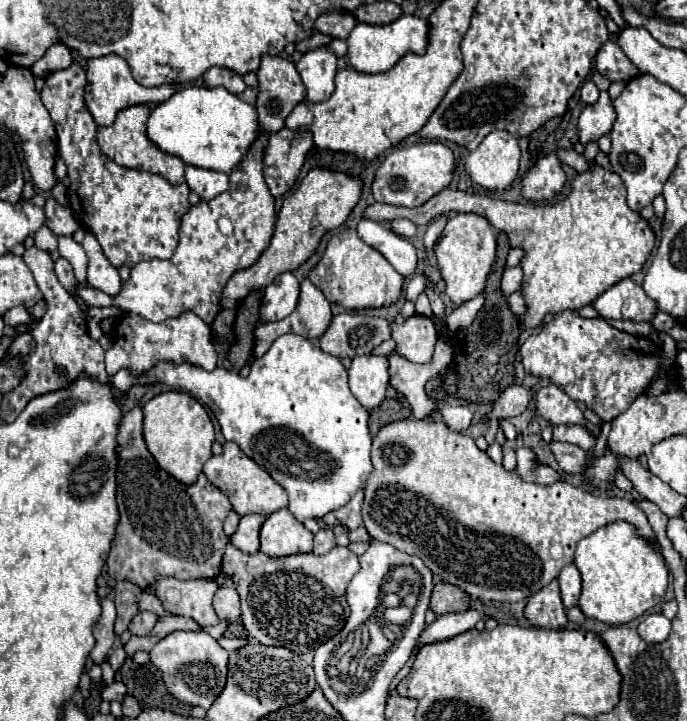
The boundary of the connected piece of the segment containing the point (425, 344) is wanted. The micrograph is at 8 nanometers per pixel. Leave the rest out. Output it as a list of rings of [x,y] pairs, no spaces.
[[[412,315],[402,325],[392,323],[392,335],[398,343],[396,351],[412,363],[430,363],[436,343],[436,331],[430,317]]]

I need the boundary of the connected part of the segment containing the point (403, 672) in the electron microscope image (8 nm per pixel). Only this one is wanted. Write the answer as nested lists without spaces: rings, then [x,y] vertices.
[[[414,651],[414,653],[412,653],[412,657],[410,657],[410,661],[407,661],[406,664],[404,665],[404,667],[402,667],[402,669],[397,673],[396,677],[394,677],[392,683],[390,684],[388,697],[390,696],[392,689],[395,689],[397,687],[398,683],[402,679],[404,679],[408,676],[408,673],[410,672],[410,669],[412,667],[412,663],[414,663],[414,657],[416,657],[416,653],[418,653],[418,651]]]

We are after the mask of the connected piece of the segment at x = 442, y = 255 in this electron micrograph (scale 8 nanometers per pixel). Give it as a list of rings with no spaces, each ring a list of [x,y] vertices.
[[[458,213],[448,219],[436,243],[436,259],[442,279],[446,281],[446,295],[454,303],[464,303],[484,291],[486,277],[496,259],[496,229],[482,215]]]

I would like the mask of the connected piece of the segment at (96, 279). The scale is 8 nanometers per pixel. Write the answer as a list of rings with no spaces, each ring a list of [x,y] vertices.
[[[88,263],[88,283],[106,295],[118,295],[122,287],[118,271],[110,263]]]

